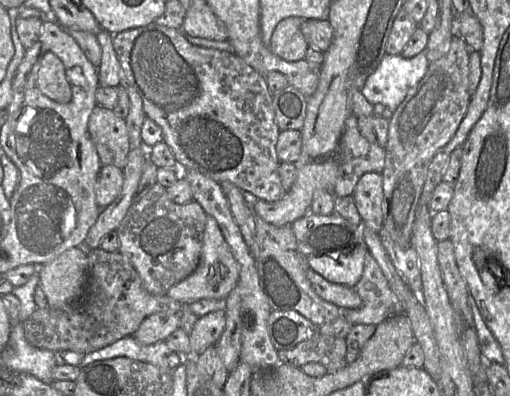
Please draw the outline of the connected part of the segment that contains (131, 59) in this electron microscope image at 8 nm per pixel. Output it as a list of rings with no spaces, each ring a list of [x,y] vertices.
[[[155,22],[113,34],[112,44],[120,64],[123,83],[135,88],[140,95],[144,113],[162,129],[163,142],[171,149],[179,168],[195,169],[218,183],[223,181],[231,182],[242,191],[253,194],[258,200],[275,202],[285,195],[286,190],[282,186],[278,172],[280,162],[276,152],[280,129],[275,123],[272,95],[268,90],[264,76],[256,72],[235,53],[193,45],[188,42],[181,29],[161,26]]]

